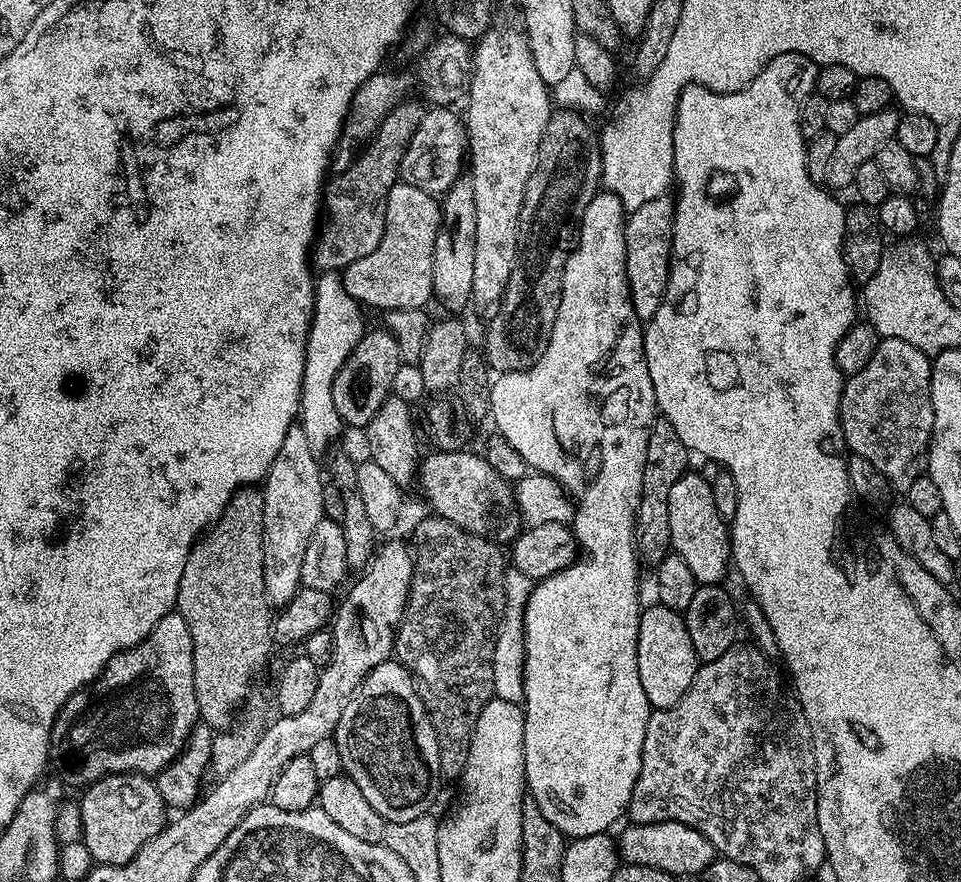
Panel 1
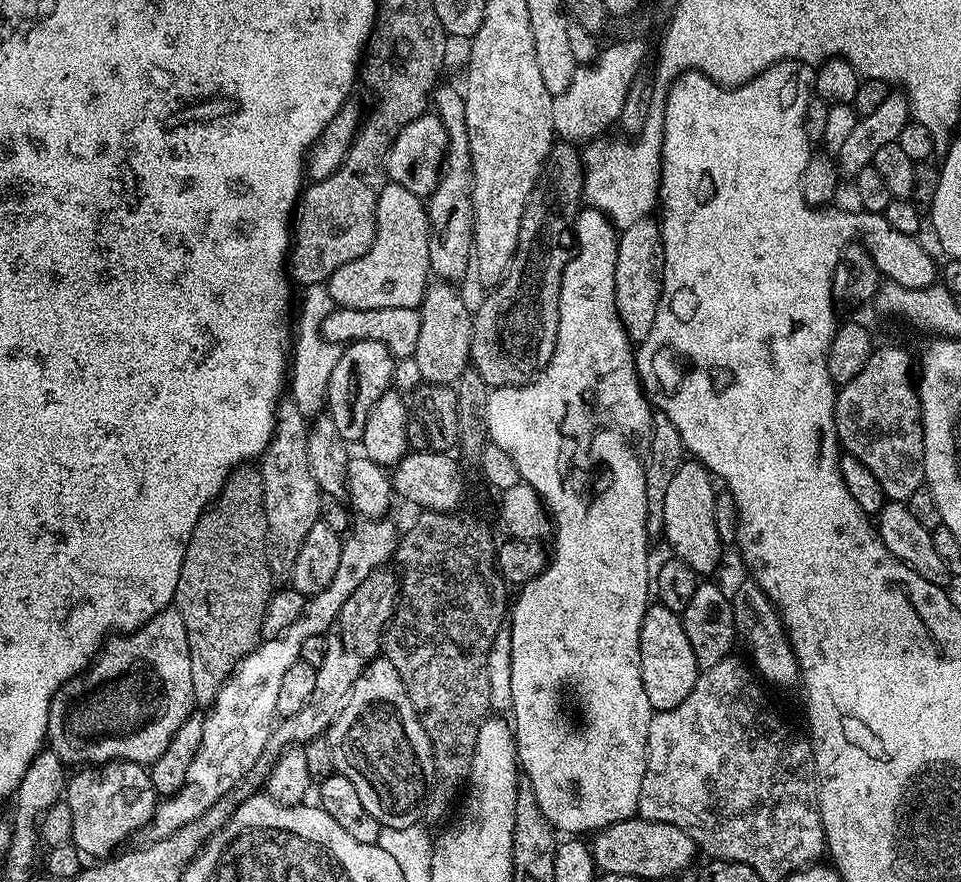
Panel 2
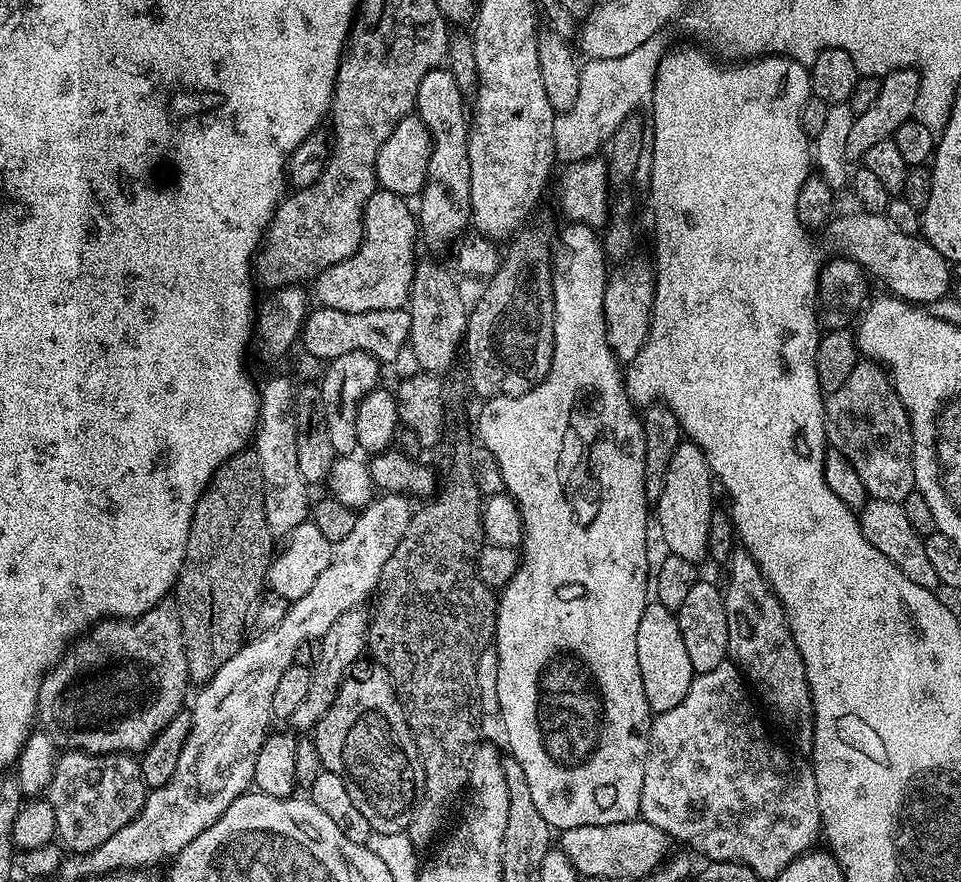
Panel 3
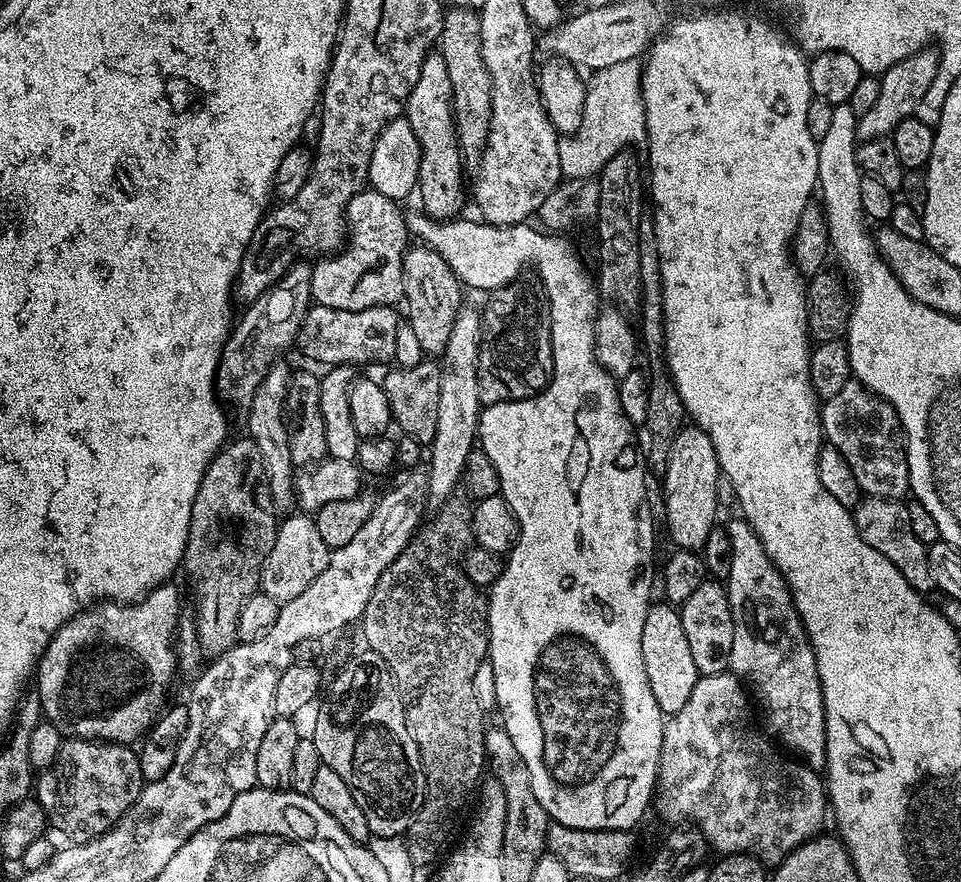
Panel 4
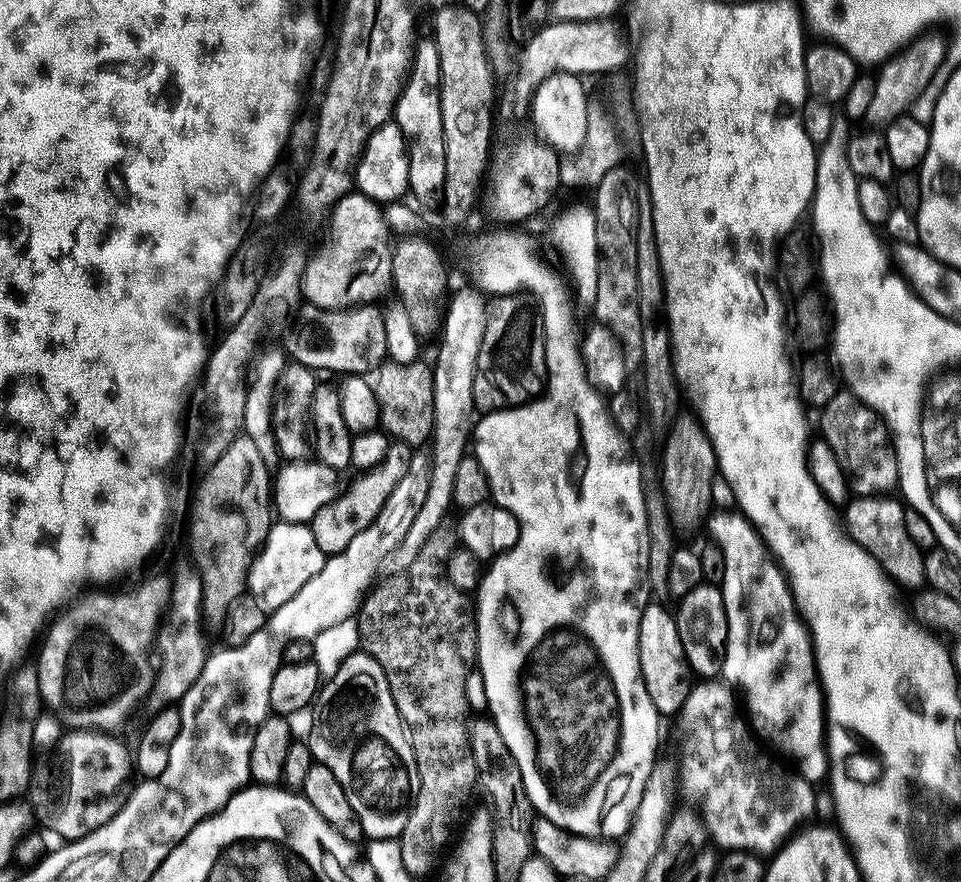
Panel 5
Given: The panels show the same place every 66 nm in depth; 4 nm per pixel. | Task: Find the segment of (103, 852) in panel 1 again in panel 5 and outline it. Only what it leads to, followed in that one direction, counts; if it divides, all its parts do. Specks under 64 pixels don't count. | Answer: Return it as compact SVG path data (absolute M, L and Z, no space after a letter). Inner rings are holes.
M95 730L65 731L51 749L52 761L35 765L27 799L35 819L57 832L61 841L81 840L98 826L106 826L123 806L128 779L134 776L134 756L118 737Z

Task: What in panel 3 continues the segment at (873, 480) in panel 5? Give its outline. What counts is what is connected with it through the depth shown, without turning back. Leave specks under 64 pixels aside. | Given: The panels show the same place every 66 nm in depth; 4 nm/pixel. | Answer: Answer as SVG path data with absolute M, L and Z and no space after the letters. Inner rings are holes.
M875 362L856 364L854 370L850 370L850 378L846 378L846 383L838 386L838 390L834 390L825 399L824 434L827 443L837 448L846 458L846 462L854 466L854 471L858 478L862 478L862 486L866 486L871 499L902 502L911 492L916 491L912 457L912 420L898 394L892 389L892 381L889 380L887 371L879 364Z

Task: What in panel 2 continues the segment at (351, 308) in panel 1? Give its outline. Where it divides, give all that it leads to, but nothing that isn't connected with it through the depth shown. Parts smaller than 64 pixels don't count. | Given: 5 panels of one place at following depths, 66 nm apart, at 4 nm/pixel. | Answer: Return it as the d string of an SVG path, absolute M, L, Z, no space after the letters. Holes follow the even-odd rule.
M310 284L303 289L304 301L300 304L300 325L294 328L294 343L290 348L290 398L302 410L305 418L321 415L328 399L330 373L342 351L341 345L325 338L320 327L334 310L334 305L324 284Z

